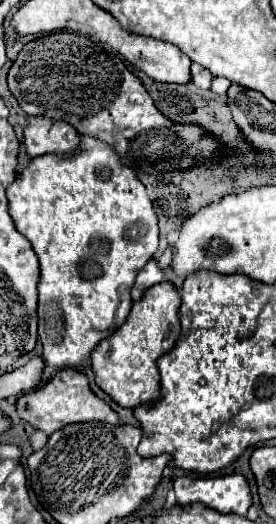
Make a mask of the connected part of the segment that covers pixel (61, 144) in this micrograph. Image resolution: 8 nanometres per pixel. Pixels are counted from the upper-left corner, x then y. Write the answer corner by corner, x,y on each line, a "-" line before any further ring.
30,117
24,129
24,145
30,157
46,153
72,153
78,149
80,135
72,125
50,117

